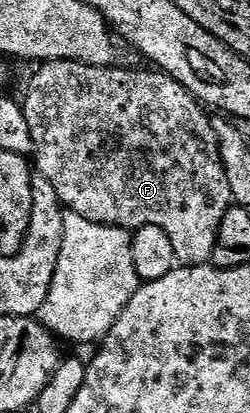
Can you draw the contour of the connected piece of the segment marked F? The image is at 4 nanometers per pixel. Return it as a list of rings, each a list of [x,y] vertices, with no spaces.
[[[48,61],[40,64],[39,69],[31,77],[27,85],[27,98],[22,98],[21,108],[25,119],[29,123],[31,143],[33,146],[33,158],[38,176],[47,178],[53,183],[53,191],[57,191],[59,201],[70,212],[81,215],[93,223],[112,225],[118,229],[134,231],[145,227],[161,227],[165,235],[169,235],[169,243],[173,243],[176,262],[184,265],[205,265],[210,262],[215,246],[215,240],[219,238],[221,219],[225,211],[232,204],[229,183],[225,179],[225,167],[221,163],[221,151],[215,138],[215,132],[211,126],[211,117],[208,110],[195,96],[181,83],[174,81],[168,73],[150,71],[142,73],[139,69],[123,69],[113,65],[86,65],[80,61]]]

